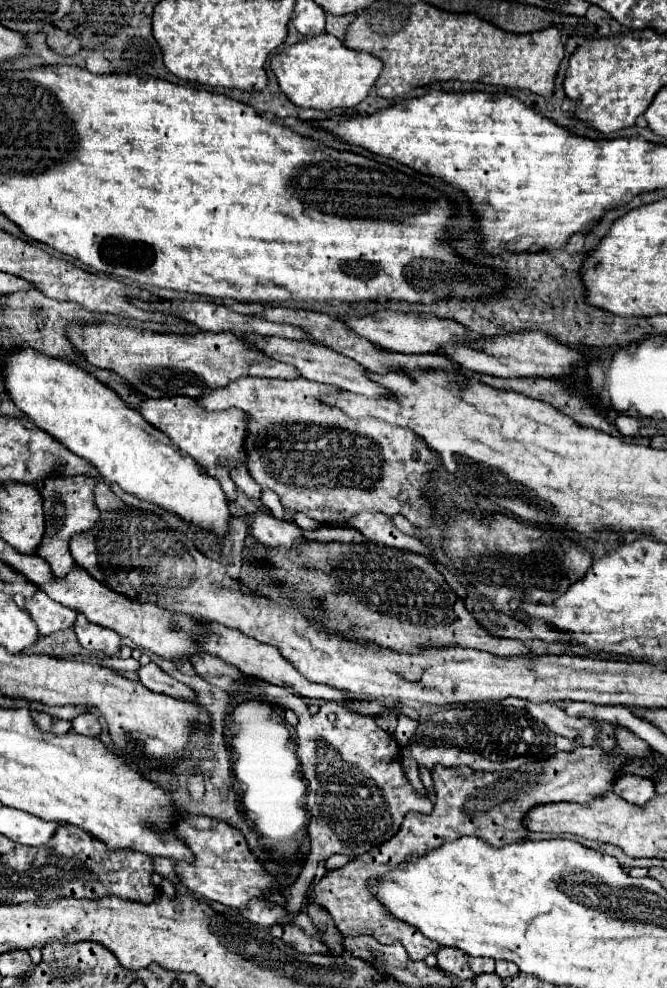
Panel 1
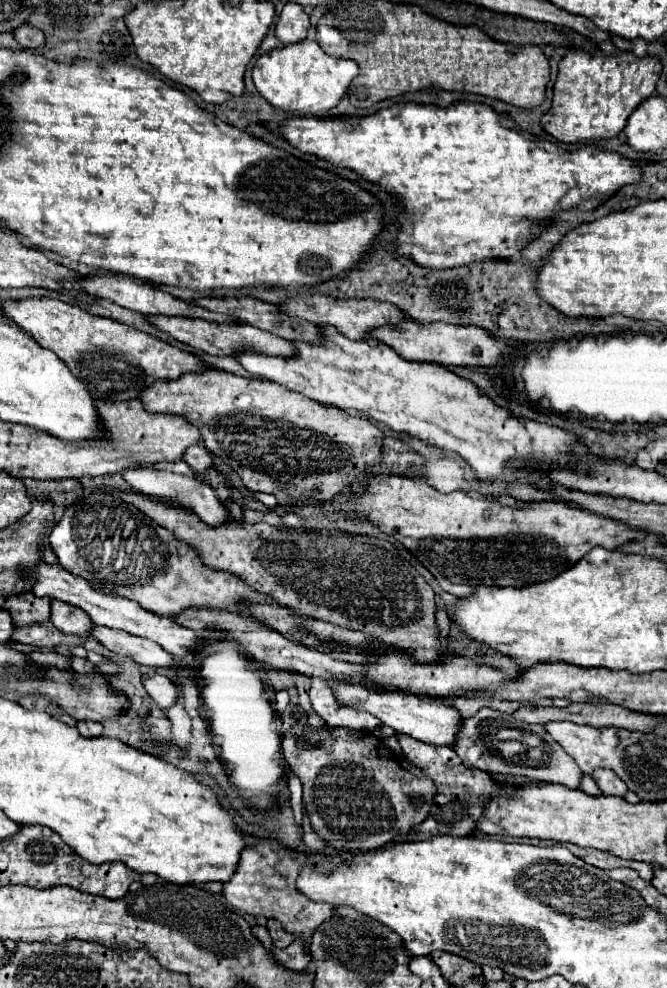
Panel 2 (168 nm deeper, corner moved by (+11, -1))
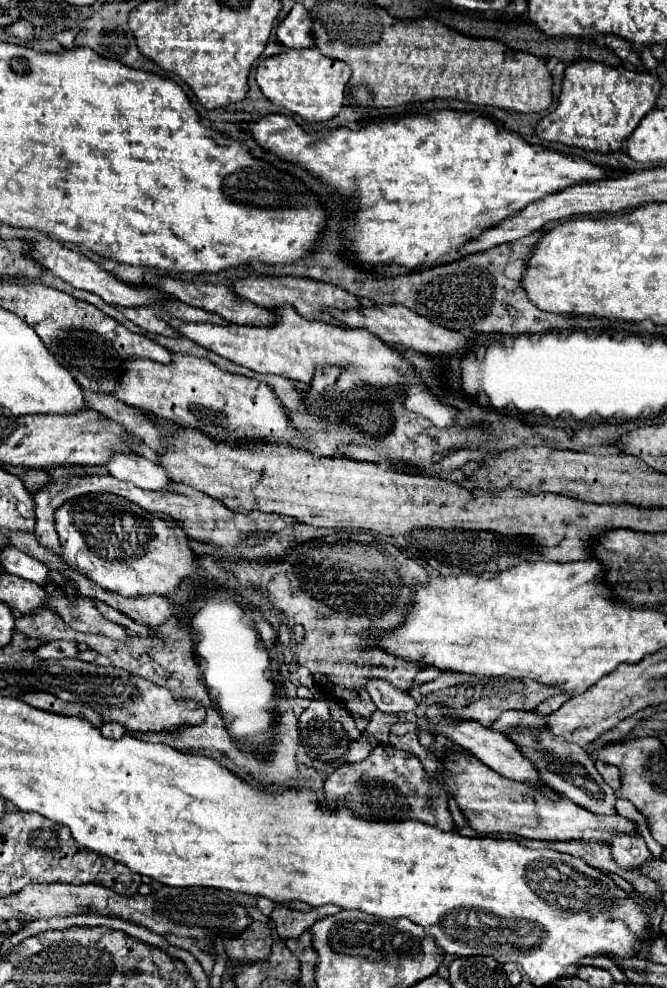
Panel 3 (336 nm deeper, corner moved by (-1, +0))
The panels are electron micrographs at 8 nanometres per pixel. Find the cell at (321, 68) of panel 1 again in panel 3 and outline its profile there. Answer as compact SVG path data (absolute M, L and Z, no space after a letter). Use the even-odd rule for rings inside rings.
M288 49L274 57L260 61L256 81L262 93L290 113L298 113L306 121L328 121L340 113L344 103L344 89L350 79L350 67L344 61L324 57L320 49Z

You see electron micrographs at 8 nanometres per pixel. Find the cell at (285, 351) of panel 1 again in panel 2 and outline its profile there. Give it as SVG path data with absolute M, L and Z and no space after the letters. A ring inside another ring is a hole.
M148 316L148 322L166 332L168 336L172 336L178 342L190 344L192 348L200 348L208 354L216 354L216 356L234 356L236 348L254 348L272 356L292 356L294 354L294 346L286 340L282 340L280 336L268 334L260 328L252 328L248 324L210 324L206 320L192 320L192 318L176 318L176 316Z

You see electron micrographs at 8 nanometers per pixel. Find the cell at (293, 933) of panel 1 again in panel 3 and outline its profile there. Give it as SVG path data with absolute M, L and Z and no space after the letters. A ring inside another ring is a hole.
M276 905L270 919L276 925L276 931L282 939L298 939L308 927L312 927L316 923L316 919L322 919L324 913L322 909L312 909L308 913L300 913L296 909L284 907L284 905Z

